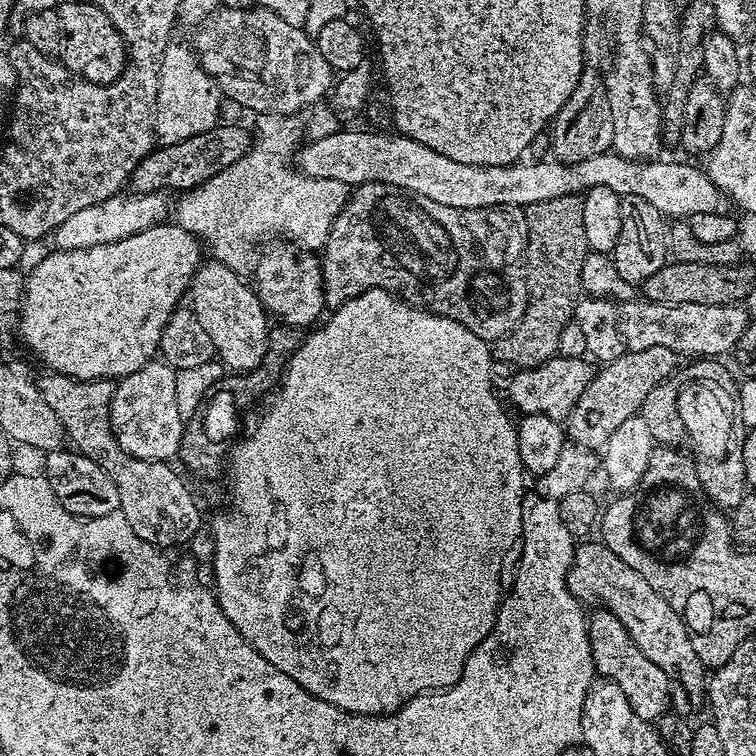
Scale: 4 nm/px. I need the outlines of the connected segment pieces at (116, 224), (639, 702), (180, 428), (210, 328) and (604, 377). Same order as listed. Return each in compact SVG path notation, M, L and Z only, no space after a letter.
M160 192L147 193L121 193L104 199L101 203L88 206L77 213L70 215L50 234L53 247L60 251L62 249L86 249L90 246L109 244L120 241L122 238L130 237L134 233L140 233L155 224L161 223L170 212L167 195Z
M596 610L587 617L588 641L592 655L592 667L603 679L614 682L622 694L626 694L626 702L630 702L630 710L638 714L638 718L655 722L670 708L670 685L666 674L630 638L626 626L618 622L614 613L607 610Z
M153 358L116 385L110 410L112 433L116 435L118 446L134 458L168 462L180 451L180 435L184 433L186 420L178 414L178 401L174 394L176 373L175 368Z
M215 258L209 260L209 264L208 261L201 263L192 276L190 307L198 322L202 322L202 327L209 332L219 363L224 363L228 367L225 369L236 374L252 371L267 352L270 317L260 305L255 291L244 285L247 284L245 277Z
M650 346L647 350L626 350L614 360L607 361L593 375L579 402L566 418L566 432L569 439L586 450L601 449L627 418L637 415L654 386L669 379L675 372L679 357L672 348Z

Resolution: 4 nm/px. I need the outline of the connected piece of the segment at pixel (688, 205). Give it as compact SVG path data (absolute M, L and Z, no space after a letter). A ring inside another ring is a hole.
M609 150L588 159L573 162L546 160L524 164L517 162L502 167L492 167L492 188L499 203L515 204L527 208L534 202L566 195L579 195L589 188L602 185L621 196L645 198L661 215L672 218L688 218L694 213L714 213L721 209L721 190L699 165L684 162L630 160ZM568 163L568 164L566 164Z

